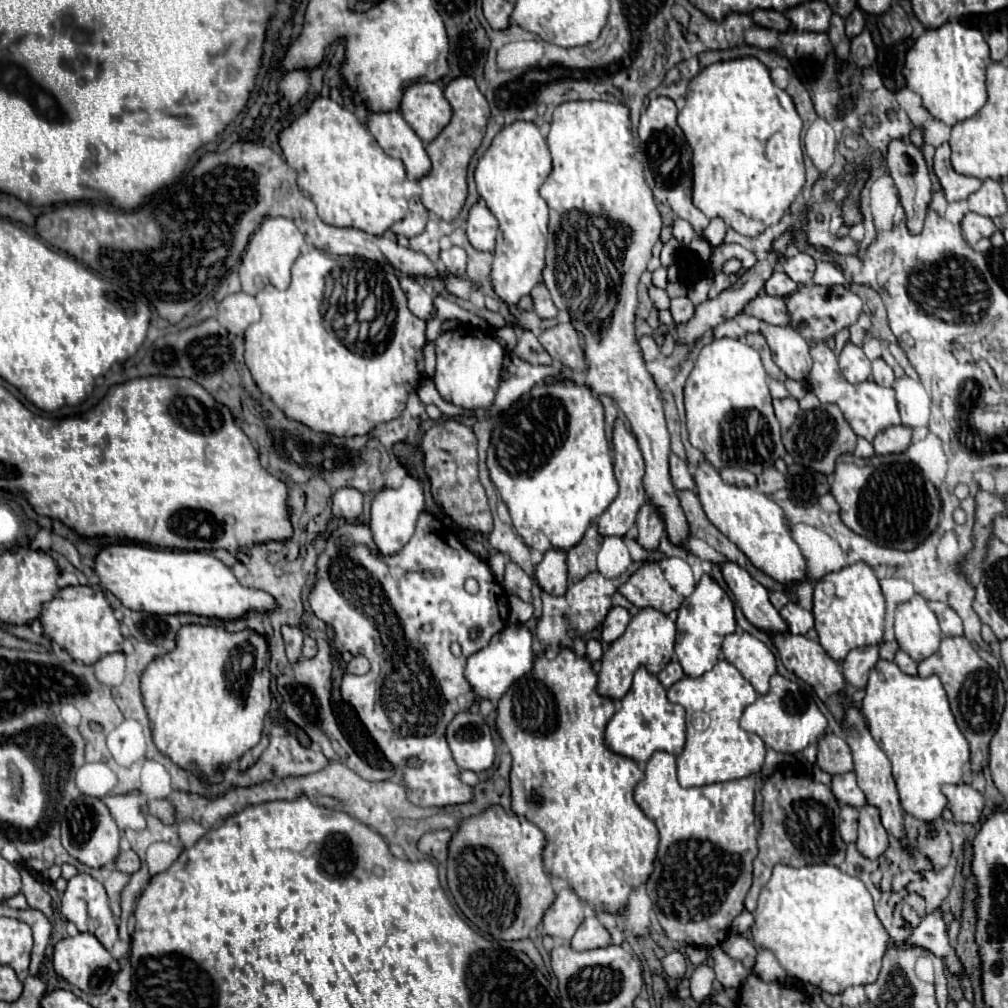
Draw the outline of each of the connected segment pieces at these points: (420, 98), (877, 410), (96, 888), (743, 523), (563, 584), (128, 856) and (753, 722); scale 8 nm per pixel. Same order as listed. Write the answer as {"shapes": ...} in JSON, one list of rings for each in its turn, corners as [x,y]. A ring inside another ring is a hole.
{"shapes":[[[[436,82],[410,84],[404,90],[400,112],[424,144],[434,140],[452,116],[452,108]]],[[[824,342],[814,344],[810,348],[810,354],[812,354],[812,360],[814,360],[814,366],[812,366],[812,372],[808,376],[808,388],[816,396],[820,396],[820,402],[832,402],[832,404],[836,404],[842,410],[846,422],[852,426],[852,430],[854,430],[856,436],[866,438],[868,442],[872,442],[874,436],[880,430],[886,430],[890,426],[900,424],[900,414],[898,414],[898,408],[896,408],[896,398],[894,398],[894,390],[892,388],[878,386],[876,382],[850,384],[842,376],[834,352]]],[[[76,874],[74,878],[70,878],[68,888],[62,896],[62,908],[60,910],[66,916],[66,920],[76,924],[76,928],[80,932],[94,934],[102,942],[102,946],[106,946],[106,950],[112,950],[114,942],[118,940],[118,926],[116,926],[112,910],[108,906],[106,890],[98,880],[94,880],[90,874]]],[[[708,460],[698,464],[694,472],[694,482],[698,486],[698,498],[708,520],[726,538],[730,538],[730,542],[734,542],[756,568],[764,570],[768,576],[782,584],[792,584],[806,578],[806,560],[788,532],[788,522],[782,508],[770,496],[760,494],[752,488],[724,484],[718,470],[710,466]]],[[[548,550],[544,560],[536,566],[536,582],[542,590],[562,596],[568,590],[568,566],[566,566],[566,552],[564,550]]],[[[120,850],[118,858],[114,860],[114,868],[120,872],[126,872],[126,874],[132,874],[140,868],[140,858],[132,850]]],[[[774,674],[770,678],[770,692],[764,696],[758,696],[756,702],[744,710],[740,726],[746,732],[758,734],[770,748],[774,748],[778,752],[796,754],[796,752],[804,750],[810,742],[816,742],[816,738],[820,734],[824,734],[828,720],[818,710],[816,702],[810,696],[806,696],[796,682],[792,682],[780,674]]]]}

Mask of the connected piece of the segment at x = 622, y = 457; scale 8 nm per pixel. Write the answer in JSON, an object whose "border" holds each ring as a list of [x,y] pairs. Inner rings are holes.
{"border":[[[616,420],[616,424],[614,424],[614,476],[618,480],[618,496],[600,516],[600,526],[598,526],[600,536],[626,536],[626,532],[636,522],[636,514],[638,514],[640,506],[646,502],[646,492],[642,486],[644,460],[638,450],[636,438],[632,436],[630,430],[626,430],[626,424],[622,420]]]}

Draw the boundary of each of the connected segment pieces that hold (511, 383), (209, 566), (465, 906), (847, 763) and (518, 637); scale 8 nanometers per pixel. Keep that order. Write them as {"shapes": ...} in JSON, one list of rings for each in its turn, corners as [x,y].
{"shapes":[[[[510,352],[502,366],[500,390],[494,400],[494,410],[502,412],[502,410],[510,408],[534,384],[538,384],[540,380],[546,380],[548,374],[550,376],[558,374],[558,368],[556,366],[532,366]]],[[[108,544],[94,560],[100,586],[112,592],[126,608],[150,614],[200,614],[224,620],[242,618],[250,610],[268,610],[274,598],[260,590],[240,586],[232,570],[208,551],[164,550],[144,544]]],[[[500,806],[464,820],[448,848],[448,888],[464,916],[482,932],[488,928],[496,940],[530,938],[556,898],[542,864],[542,848],[542,830],[526,818],[508,816]]],[[[826,734],[824,738],[818,740],[818,768],[828,772],[830,776],[834,774],[846,774],[854,770],[854,760],[850,746],[846,744],[844,738],[836,734]]],[[[508,624],[504,630],[494,634],[490,644],[466,660],[466,680],[472,690],[480,698],[488,698],[490,702],[498,702],[504,692],[512,686],[514,680],[522,678],[526,672],[532,670],[534,650],[532,650],[532,632],[524,624]]]]}

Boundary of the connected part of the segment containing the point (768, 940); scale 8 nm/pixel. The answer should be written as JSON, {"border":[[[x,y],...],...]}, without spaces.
{"border":[[[786,864],[774,866],[772,878],[762,888],[758,908],[754,910],[752,936],[756,946],[772,950],[776,954],[780,966],[790,976],[818,986],[828,994],[840,994],[848,986],[872,984],[878,978],[882,956],[892,946],[892,938],[878,920],[872,896],[866,890],[864,882],[828,864],[812,864],[802,868],[792,868]]]}

